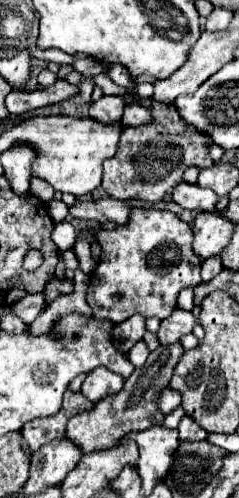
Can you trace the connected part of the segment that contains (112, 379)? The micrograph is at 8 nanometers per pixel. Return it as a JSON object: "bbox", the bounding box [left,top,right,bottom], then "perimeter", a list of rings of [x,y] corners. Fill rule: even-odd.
{"bbox":[82,368,124,402],"perimeter":[[[94,368],[92,372],[88,372],[88,376],[86,376],[84,384],[82,384],[82,394],[90,402],[98,402],[108,394],[120,392],[122,386],[124,386],[122,376],[116,376],[108,368]]]}

